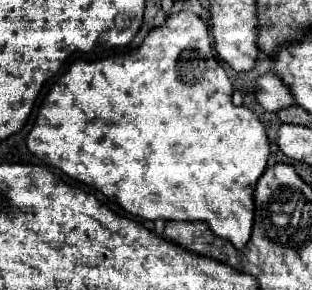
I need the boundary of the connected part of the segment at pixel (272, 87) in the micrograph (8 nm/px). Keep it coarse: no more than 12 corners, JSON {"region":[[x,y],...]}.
{"region":[[274,73],[260,77],[256,99],[266,111],[296,105]]}

